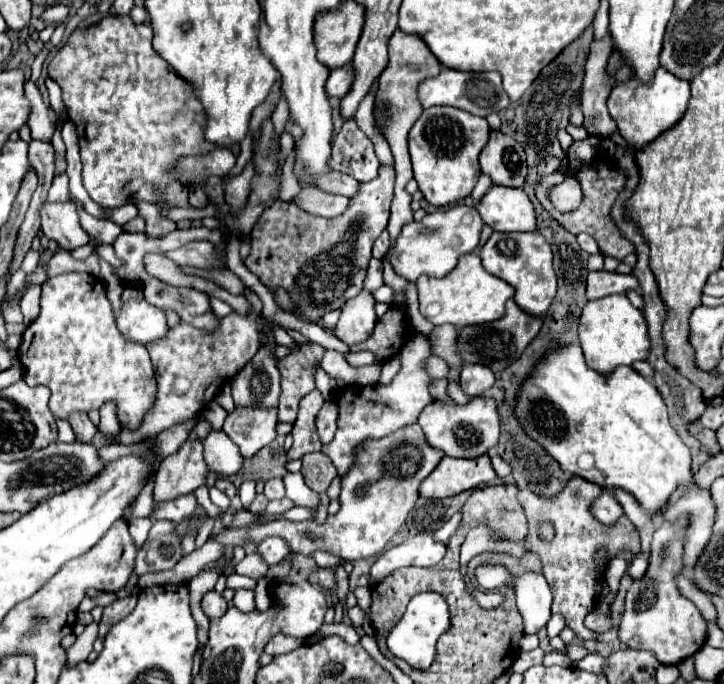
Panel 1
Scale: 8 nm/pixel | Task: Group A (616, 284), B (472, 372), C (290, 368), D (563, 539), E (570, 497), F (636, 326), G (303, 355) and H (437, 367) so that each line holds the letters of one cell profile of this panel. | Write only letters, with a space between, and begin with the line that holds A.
A
B
C G
D E
F
H

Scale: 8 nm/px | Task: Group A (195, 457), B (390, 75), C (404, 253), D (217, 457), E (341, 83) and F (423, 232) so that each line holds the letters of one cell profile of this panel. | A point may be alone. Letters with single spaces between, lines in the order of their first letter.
A
B
C F
D
E

